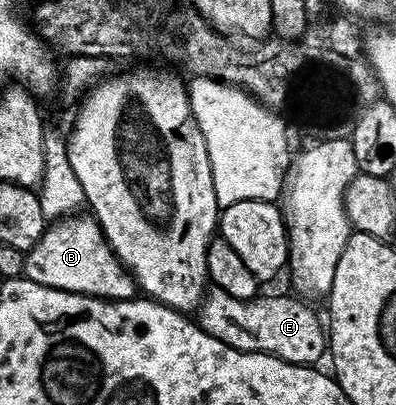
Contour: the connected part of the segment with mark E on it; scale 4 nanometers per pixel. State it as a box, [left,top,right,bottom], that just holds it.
[196,287,328,365]

